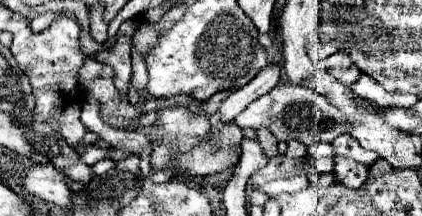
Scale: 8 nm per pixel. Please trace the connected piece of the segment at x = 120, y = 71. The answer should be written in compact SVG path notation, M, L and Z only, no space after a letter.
M126 20L120 26L120 36L114 48L108 52L96 54L96 60L102 60L104 64L110 64L114 68L114 84L118 86L120 92L128 92L130 84L130 74L132 74L132 64L130 64L130 50L132 50L132 34L140 26L140 20Z

